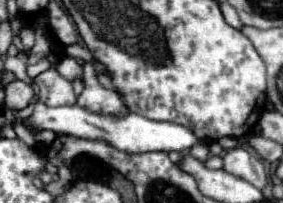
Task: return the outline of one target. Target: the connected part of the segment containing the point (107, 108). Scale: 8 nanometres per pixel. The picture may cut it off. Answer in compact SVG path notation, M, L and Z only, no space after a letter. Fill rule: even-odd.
M84 66L84 92L78 96L78 106L98 114L124 114L126 106L116 90L106 90L94 72L94 66Z

